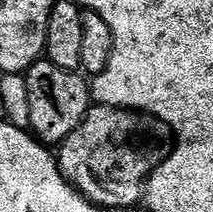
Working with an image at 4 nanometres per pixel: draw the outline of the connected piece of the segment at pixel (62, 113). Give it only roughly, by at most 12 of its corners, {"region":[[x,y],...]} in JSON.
{"region":[[34,63],[30,130],[63,143],[93,106],[82,74]]}

